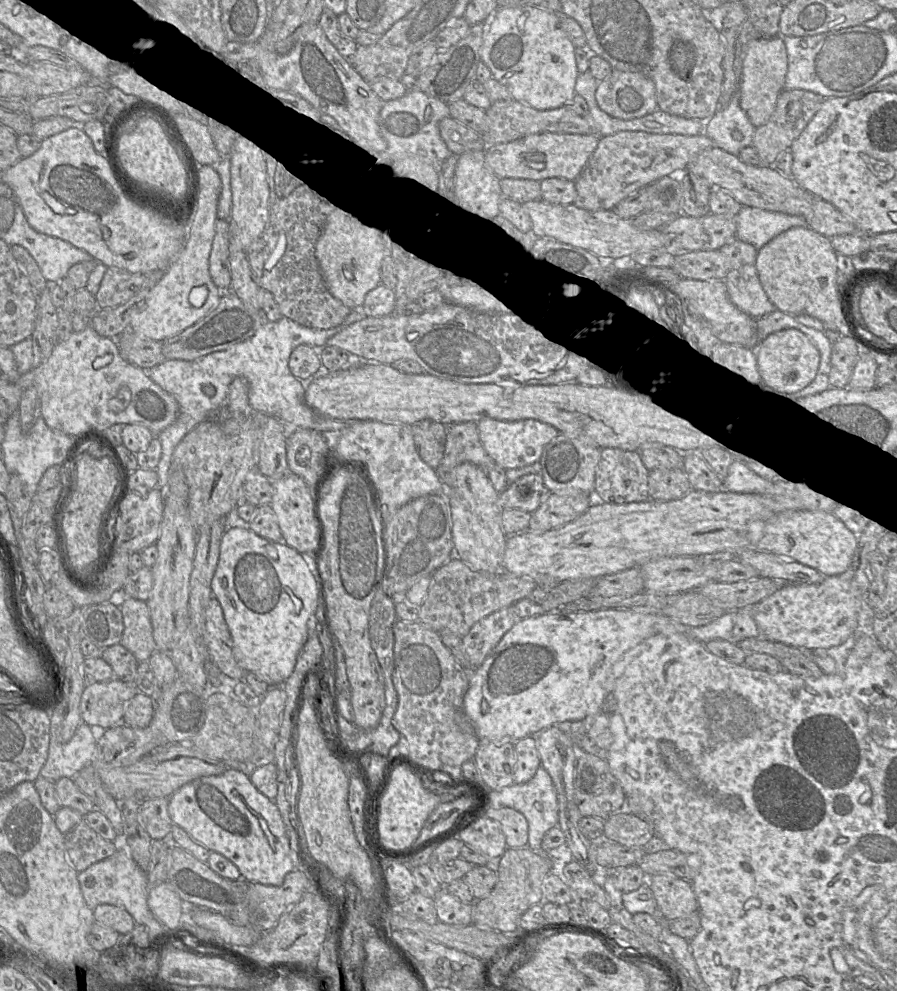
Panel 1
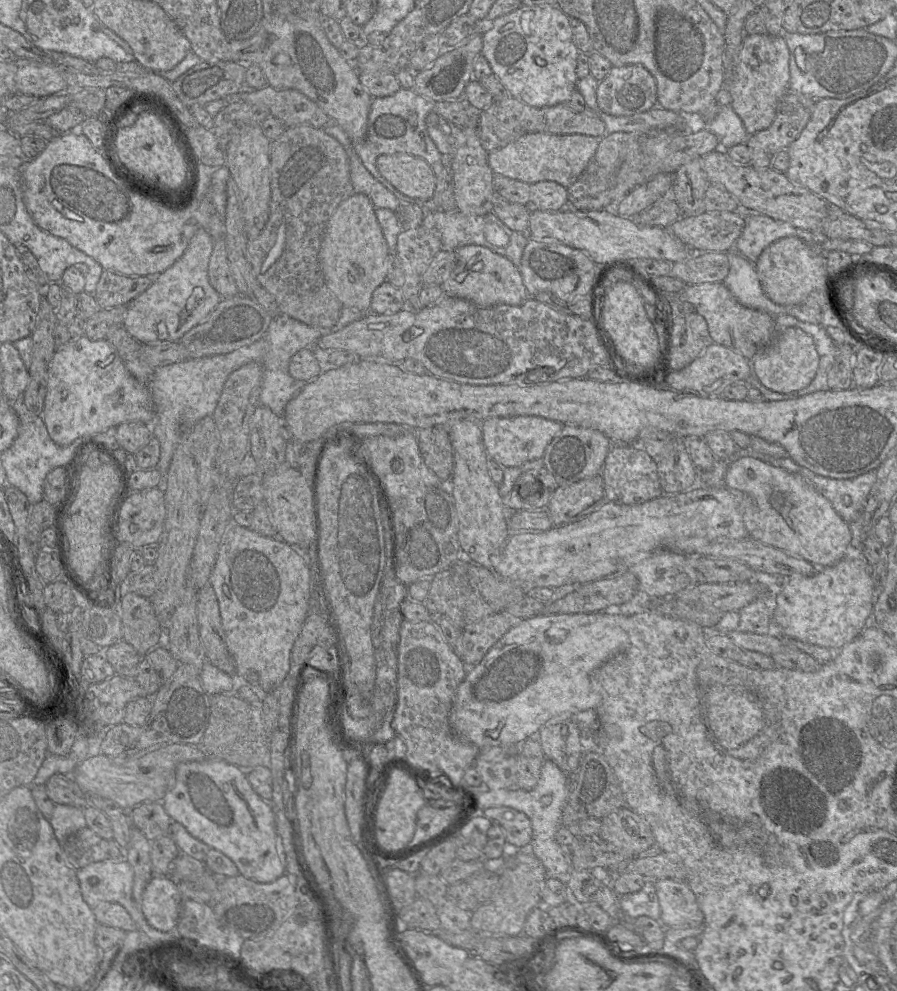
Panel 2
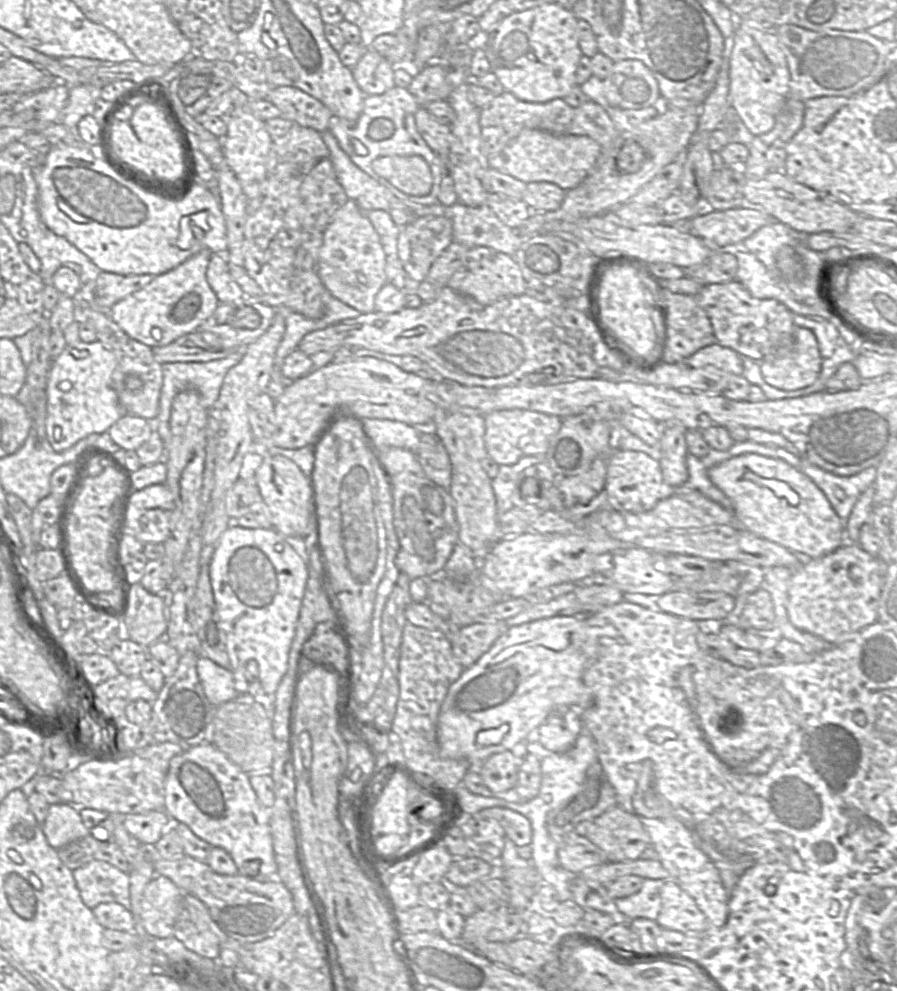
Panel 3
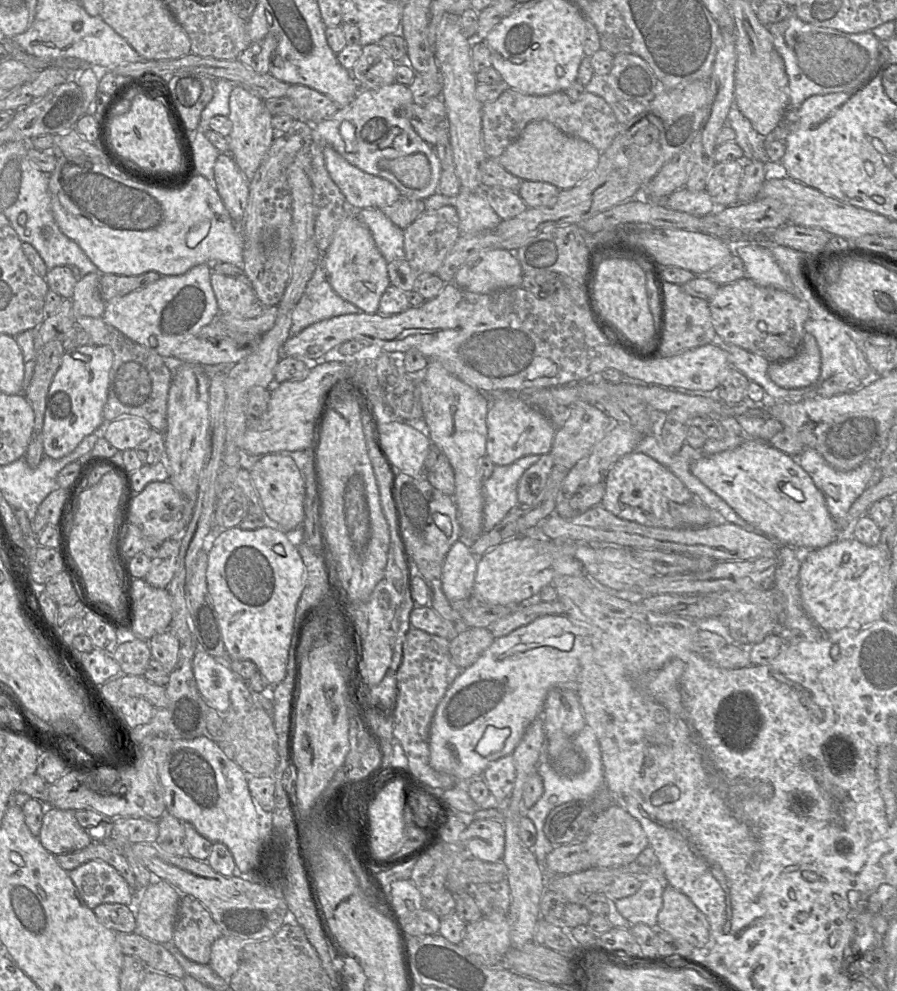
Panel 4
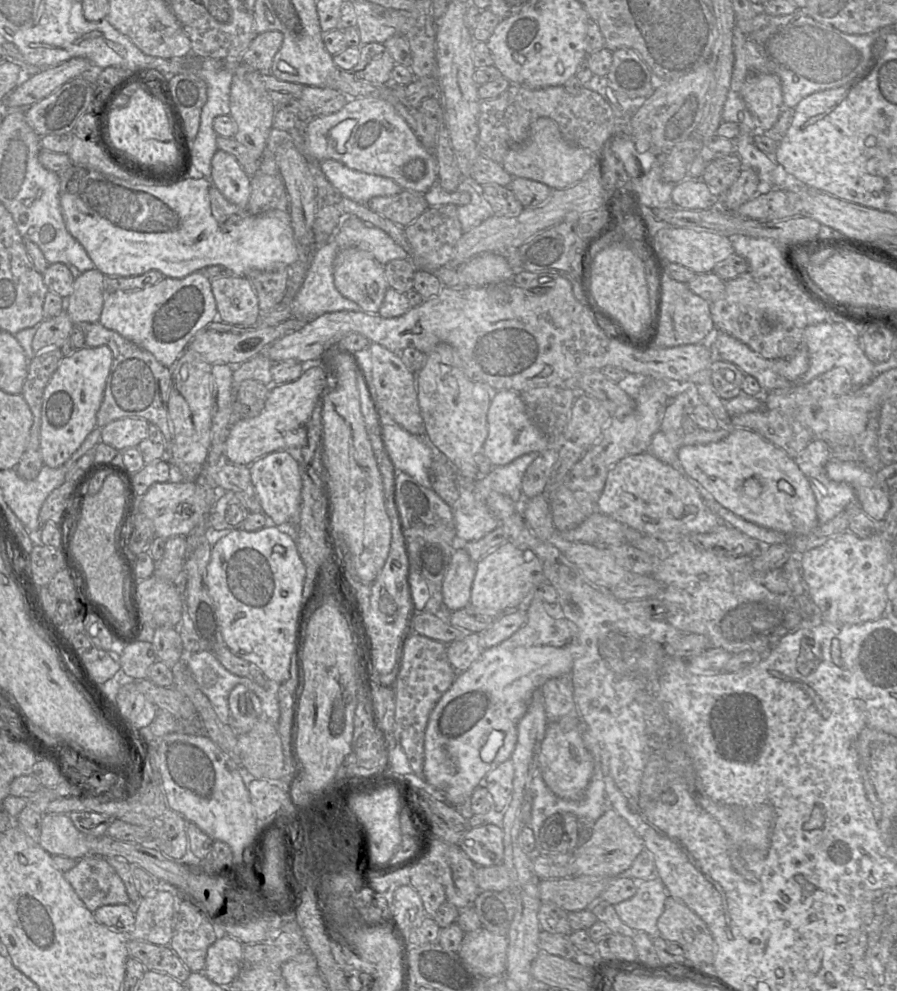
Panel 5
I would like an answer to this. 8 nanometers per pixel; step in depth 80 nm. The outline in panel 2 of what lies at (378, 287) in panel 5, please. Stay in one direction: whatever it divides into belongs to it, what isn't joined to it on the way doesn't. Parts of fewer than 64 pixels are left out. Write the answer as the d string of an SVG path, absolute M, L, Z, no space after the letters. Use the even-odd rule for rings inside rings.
M353 193L349 198L345 201L341 202L340 205L337 207L333 215L328 221L328 224L325 229L324 237L321 243L320 252L319 252L319 259L321 268L323 271L324 279L326 282L327 287L333 293L333 295L341 302L343 306L349 308L357 308L363 313L367 313L370 310L370 304L373 292L386 281L386 274L387 274L387 257L388 257L388 245L383 235L381 226L376 218L375 215L375 207L372 201L364 194L361 193Z

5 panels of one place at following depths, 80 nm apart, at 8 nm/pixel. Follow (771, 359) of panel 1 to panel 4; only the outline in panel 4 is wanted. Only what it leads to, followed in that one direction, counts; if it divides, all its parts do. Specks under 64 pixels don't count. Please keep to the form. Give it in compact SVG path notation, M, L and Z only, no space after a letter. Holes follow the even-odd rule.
M805 333L797 354L784 361L769 364L768 376L779 387L804 388L814 384L820 374L821 357L816 339Z

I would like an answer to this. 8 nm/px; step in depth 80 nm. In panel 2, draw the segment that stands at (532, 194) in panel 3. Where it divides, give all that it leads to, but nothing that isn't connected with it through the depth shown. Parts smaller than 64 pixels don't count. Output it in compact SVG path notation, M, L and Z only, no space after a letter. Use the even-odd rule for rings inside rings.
M540 181L530 185L528 207L545 212L557 212L568 207L567 188L554 181Z

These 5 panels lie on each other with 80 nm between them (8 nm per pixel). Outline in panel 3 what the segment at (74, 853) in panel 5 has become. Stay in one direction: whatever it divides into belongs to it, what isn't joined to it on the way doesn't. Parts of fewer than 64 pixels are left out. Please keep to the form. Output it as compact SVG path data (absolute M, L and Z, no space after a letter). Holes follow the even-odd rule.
M68 803L52 804L42 825L47 842L56 850L89 835L79 808Z

